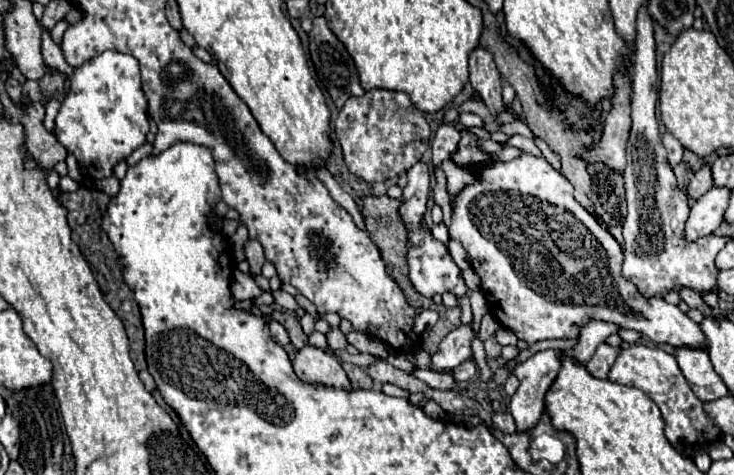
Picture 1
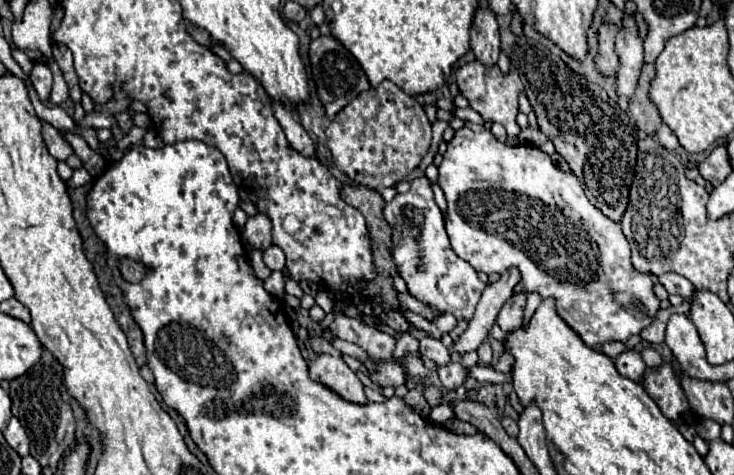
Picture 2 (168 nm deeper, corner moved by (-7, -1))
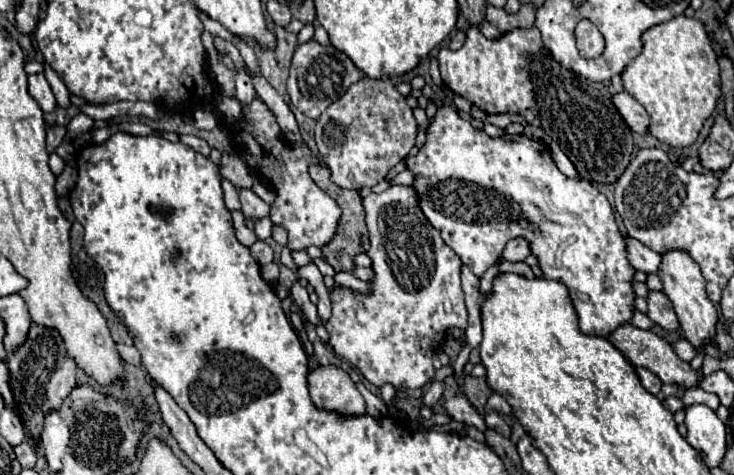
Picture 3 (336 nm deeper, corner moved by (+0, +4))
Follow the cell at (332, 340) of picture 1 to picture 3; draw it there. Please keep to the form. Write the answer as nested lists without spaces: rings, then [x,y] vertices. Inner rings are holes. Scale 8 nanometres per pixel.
[[[391,185],[379,195],[371,193],[363,199],[363,207],[367,213],[365,221],[371,241],[371,249],[367,251],[367,255],[373,259],[375,279],[371,281],[369,297],[347,287],[333,289],[333,313],[325,323],[325,329],[331,335],[329,343],[339,357],[351,361],[375,387],[391,383],[395,389],[417,389],[435,377],[431,355],[445,337],[445,331],[453,327],[467,327],[467,309],[461,289],[463,263],[459,255],[443,243],[437,229],[423,215],[413,185]]]

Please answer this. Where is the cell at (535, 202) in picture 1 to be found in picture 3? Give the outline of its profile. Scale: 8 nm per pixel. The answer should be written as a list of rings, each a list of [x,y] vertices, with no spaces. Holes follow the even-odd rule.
[[[443,105],[429,125],[425,147],[405,161],[415,173],[415,189],[425,217],[477,277],[497,263],[507,241],[525,237],[531,253],[537,257],[543,277],[559,281],[569,289],[579,317],[579,329],[585,335],[609,339],[613,329],[631,321],[637,297],[631,287],[635,269],[625,257],[625,239],[621,237],[615,213],[607,197],[595,185],[565,177],[551,159],[551,151],[541,141],[525,135],[501,135],[493,139],[485,131],[471,127],[469,121],[463,121],[453,105]]]

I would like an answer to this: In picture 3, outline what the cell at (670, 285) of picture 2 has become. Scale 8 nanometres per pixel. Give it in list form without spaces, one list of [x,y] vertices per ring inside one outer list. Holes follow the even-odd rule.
[[[627,237],[627,253],[629,253],[629,261],[637,271],[643,273],[657,273],[657,265],[661,265],[661,255],[651,251],[649,247],[641,245],[637,239]]]

